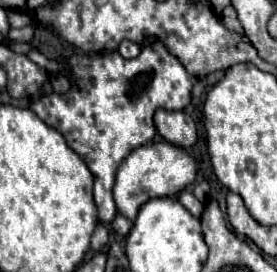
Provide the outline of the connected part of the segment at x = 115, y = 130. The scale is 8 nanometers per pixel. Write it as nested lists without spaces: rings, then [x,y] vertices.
[[[161,41],[145,45],[135,59],[123,59],[119,51],[105,51],[95,55],[71,55],[65,65],[71,89],[65,95],[49,93],[41,95],[37,101],[31,99],[29,109],[49,127],[57,129],[67,145],[87,163],[95,181],[93,195],[99,209],[99,221],[111,223],[117,213],[111,191],[119,163],[135,147],[155,137],[157,129],[153,115],[157,109],[181,111],[189,105],[195,77],[187,75],[185,67],[165,49],[165,45],[161,45]]]

